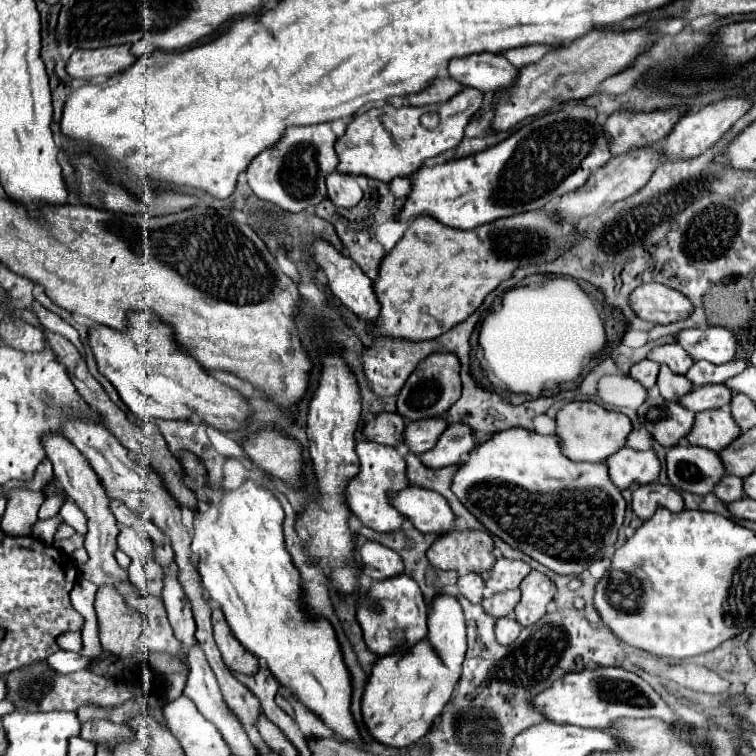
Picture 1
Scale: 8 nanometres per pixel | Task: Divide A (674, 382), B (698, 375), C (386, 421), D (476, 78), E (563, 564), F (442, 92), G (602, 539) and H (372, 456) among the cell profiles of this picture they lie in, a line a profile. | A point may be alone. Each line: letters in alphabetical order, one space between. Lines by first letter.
A
B
C
D
E G
F
H

